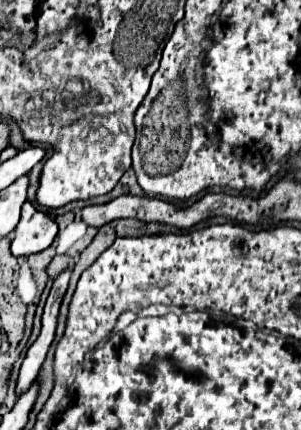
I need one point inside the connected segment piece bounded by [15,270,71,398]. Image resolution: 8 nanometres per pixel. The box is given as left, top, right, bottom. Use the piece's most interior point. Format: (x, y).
(36, 354)

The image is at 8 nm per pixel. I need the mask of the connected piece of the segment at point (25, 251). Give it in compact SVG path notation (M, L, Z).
M29 202L21 208L21 220L13 232L11 254L13 256L29 256L45 250L57 236L55 220L47 218L43 212L35 210Z

